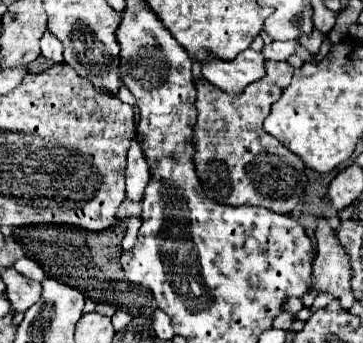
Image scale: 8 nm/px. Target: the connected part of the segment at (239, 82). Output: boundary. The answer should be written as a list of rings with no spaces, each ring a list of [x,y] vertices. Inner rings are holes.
[[[245,49],[235,61],[215,61],[211,57],[203,65],[203,77],[229,95],[239,95],[243,89],[265,75],[265,57],[253,49]]]

